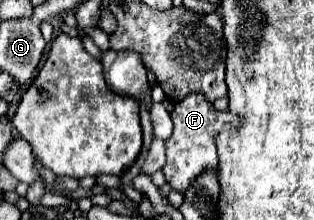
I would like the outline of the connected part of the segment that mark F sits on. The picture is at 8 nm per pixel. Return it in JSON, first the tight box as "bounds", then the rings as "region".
{"bounds":[162,94,238,192],"region":[[[188,94],[182,102],[176,104],[172,112],[172,122],[174,122],[174,132],[166,140],[166,166],[162,168],[166,182],[178,190],[184,192],[188,184],[198,176],[198,172],[204,172],[206,168],[218,168],[218,154],[216,154],[216,144],[214,136],[222,130],[226,122],[238,122],[238,118],[230,112],[218,112],[204,94]]]}

